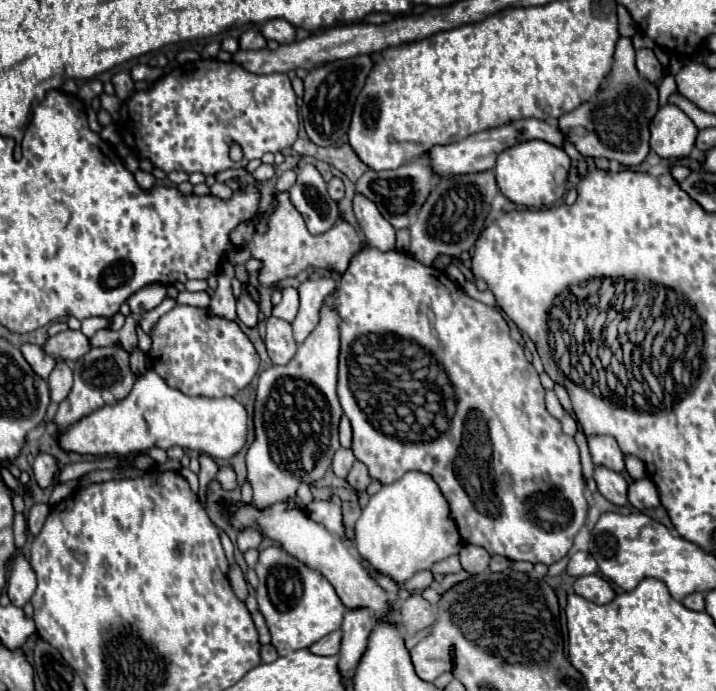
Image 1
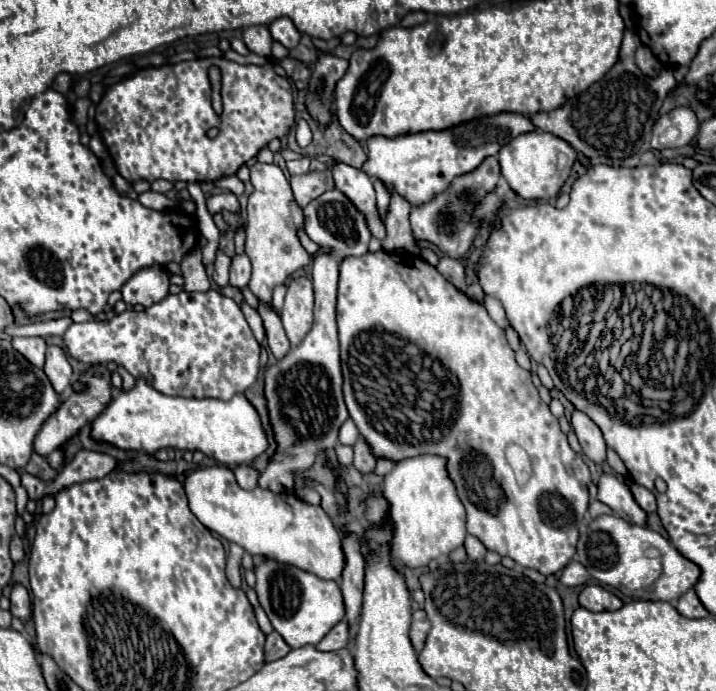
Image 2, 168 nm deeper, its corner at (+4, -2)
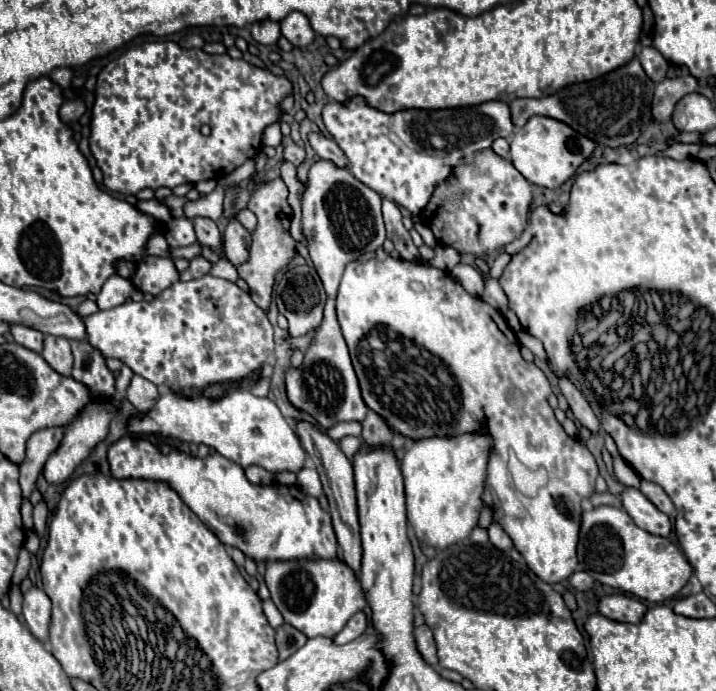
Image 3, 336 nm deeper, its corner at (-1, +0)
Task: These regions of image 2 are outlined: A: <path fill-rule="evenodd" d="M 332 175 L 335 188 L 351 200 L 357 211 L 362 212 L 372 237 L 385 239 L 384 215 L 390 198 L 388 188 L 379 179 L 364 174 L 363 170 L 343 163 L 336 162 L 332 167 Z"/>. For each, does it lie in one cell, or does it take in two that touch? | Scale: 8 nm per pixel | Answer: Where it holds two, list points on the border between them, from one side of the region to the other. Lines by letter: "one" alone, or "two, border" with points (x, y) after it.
A: two, border (372, 178), (371, 183), (375, 191), (376, 207), (383, 218)

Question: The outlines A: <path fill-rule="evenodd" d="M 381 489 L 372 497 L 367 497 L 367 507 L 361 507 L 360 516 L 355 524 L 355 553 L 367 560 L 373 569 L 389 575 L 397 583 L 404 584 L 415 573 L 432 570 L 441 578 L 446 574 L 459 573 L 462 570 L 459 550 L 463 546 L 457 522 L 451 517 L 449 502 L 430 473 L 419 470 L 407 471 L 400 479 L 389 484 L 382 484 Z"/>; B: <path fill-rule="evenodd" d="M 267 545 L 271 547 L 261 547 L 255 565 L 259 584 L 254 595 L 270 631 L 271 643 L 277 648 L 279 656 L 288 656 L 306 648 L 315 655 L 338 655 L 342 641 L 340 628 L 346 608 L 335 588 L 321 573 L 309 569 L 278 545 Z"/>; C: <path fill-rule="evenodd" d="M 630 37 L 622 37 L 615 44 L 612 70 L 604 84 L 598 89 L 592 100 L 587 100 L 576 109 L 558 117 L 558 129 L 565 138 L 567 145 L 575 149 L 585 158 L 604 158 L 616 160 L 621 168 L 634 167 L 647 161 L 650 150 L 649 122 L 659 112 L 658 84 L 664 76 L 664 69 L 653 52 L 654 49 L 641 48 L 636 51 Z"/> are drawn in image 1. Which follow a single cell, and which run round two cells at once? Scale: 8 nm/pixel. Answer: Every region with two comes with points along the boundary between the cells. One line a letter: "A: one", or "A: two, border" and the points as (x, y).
A: two, border (457, 554), (453, 553), (437, 561), (432, 566), (432, 569)
B: two, border (339, 630), (332, 630), (307, 647)
C: two, border (636, 51), (636, 68), (648, 80), (657, 85)

